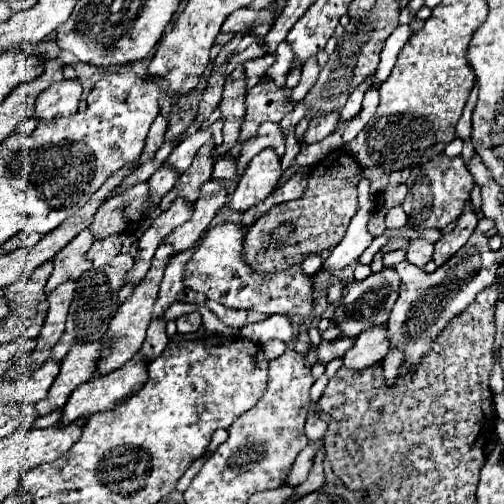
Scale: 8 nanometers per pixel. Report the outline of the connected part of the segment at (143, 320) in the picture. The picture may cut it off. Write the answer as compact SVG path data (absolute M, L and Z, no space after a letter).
M162 243L158 247L158 251L156 251L154 259L152 259L152 267L150 267L148 275L136 285L136 289L128 297L128 301L118 307L118 311L116 311L114 319L110 321L110 327L108 327L106 335L104 335L104 341L106 341L104 351L106 353L98 361L98 373L110 373L110 371L122 367L128 359L132 359L140 351L140 347L144 343L144 337L146 337L146 329L148 329L148 325L152 321L152 307L156 303L156 295L158 295L158 289L160 289L160 279L164 277L164 267L172 259L172 255L174 255L172 247L168 247L168 243Z

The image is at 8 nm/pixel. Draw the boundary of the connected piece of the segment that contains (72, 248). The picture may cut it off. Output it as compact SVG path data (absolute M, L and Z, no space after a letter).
M86 229L76 239L72 239L72 243L68 243L68 247L64 247L64 251L56 253L54 271L46 283L46 293L54 291L64 281L78 279L84 271L88 271L92 267L92 261L86 257L92 239L94 239L92 231Z

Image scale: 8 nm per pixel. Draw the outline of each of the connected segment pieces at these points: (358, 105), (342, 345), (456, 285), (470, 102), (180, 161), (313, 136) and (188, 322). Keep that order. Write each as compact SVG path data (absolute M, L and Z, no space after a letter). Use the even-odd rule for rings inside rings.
M368 79L366 83L360 83L360 85L354 89L354 93L352 93L352 97L348 99L346 107L340 111L340 125L346 123L346 121L350 121L352 117L356 117L356 115L360 113L360 109L362 109L362 99L364 99L364 93L368 91L368 87L370 87L370 79Z
M338 337L336 341L324 341L322 339L318 345L318 359L328 363L336 357L342 357L352 347L352 343L354 343L354 339L350 339L350 337Z
M474 231L474 235L468 239L468 243L454 255L444 267L436 269L434 273L426 273L424 269L402 261L394 269L402 277L400 297L392 309L392 315L388 319L388 339L392 343L392 349L400 347L406 353L404 363L416 363L428 349L430 343L440 331L448 325L448 321L454 315L460 315L480 291L494 285L498 261L494 251L488 245L490 237L482 231Z
M475 83L466 102L463 114L456 125L456 132L463 141L471 140L471 118L478 99L478 92L479 86Z
M200 129L200 131L196 131L194 135L186 137L186 139L172 151L172 155L166 159L166 163L168 163L170 167L174 167L176 171L184 173L184 171L190 167L192 159L196 157L198 149L200 149L206 141L210 141L210 139L212 139L212 131L210 131L210 129Z
M330 111L330 113L324 115L324 117L312 119L300 143L302 143L302 145L312 145L312 143L322 141L326 135L330 135L330 133L336 129L336 123L338 123L338 111Z
M190 313L190 315L182 315L176 319L178 325L178 333L196 333L202 327L202 317L198 313Z

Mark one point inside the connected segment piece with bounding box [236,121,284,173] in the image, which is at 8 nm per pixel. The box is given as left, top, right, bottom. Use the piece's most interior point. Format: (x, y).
(270, 134)

